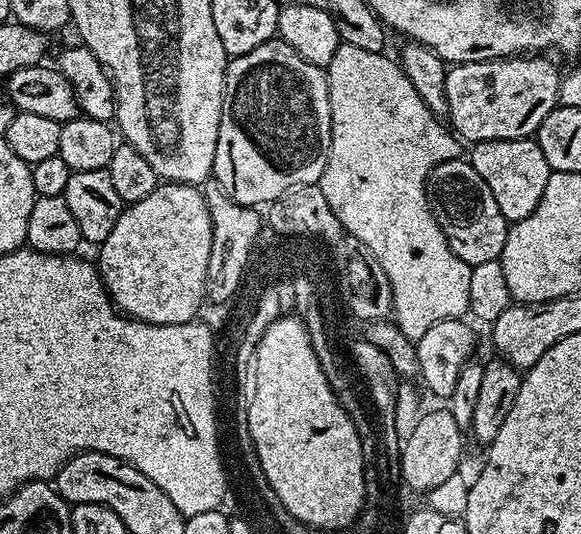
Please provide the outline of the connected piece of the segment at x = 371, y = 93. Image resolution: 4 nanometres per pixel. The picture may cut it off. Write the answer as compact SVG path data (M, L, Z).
M346 43L335 49L335 57L331 57L327 68L331 145L319 186L344 230L350 236L353 234L381 266L380 274L385 275L393 294L391 311L397 314L395 324L409 339L416 341L431 329L431 325L444 319L462 318L469 310L472 266L455 257L451 245L447 245L447 237L443 237L443 229L439 229L425 193L431 169L443 161L458 158L462 154L462 144L420 99L400 62L387 56L367 53L367 49L355 49L355 45Z

